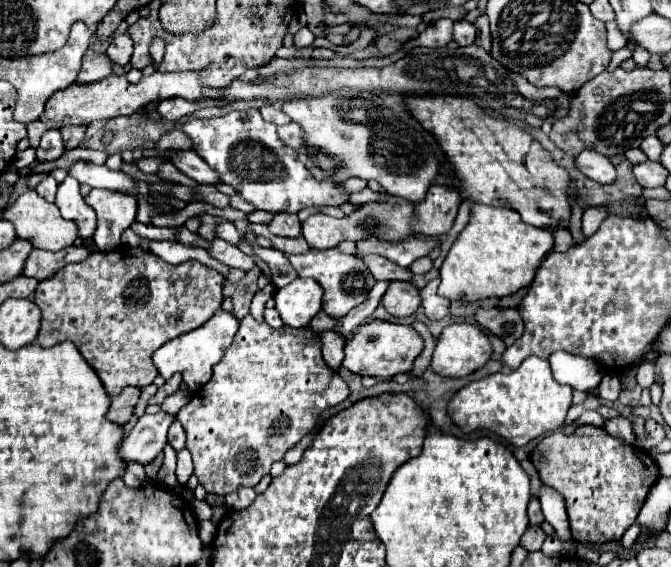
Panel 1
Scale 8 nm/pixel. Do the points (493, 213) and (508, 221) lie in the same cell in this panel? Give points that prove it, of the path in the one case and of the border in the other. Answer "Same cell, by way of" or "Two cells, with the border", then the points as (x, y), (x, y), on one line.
Same cell, by way of (501, 219)

